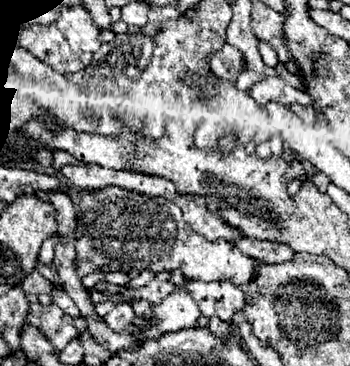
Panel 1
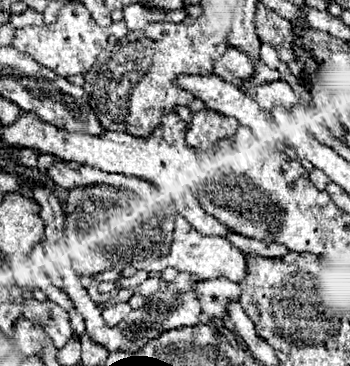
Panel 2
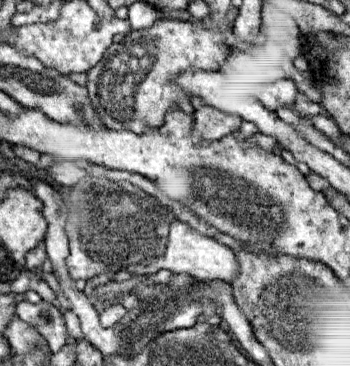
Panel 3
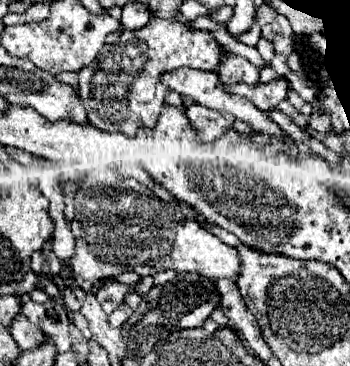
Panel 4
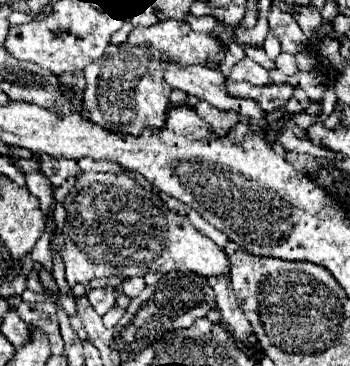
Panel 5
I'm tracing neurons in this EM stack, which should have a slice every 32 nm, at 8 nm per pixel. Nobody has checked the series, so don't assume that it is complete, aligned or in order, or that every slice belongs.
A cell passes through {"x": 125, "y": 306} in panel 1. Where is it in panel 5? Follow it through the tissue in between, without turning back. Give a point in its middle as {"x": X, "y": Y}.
{"x": 113, "y": 316}

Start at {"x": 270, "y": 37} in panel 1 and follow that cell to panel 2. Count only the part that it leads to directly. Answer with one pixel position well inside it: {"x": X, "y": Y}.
{"x": 271, "y": 28}

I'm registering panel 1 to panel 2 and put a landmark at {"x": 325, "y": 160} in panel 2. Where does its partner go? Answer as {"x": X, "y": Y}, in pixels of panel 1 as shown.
{"x": 328, "y": 162}

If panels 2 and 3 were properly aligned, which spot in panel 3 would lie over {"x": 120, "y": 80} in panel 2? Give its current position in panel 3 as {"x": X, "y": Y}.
{"x": 125, "y": 78}

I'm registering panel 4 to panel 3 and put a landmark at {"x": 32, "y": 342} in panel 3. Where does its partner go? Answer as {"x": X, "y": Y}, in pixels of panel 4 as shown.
{"x": 39, "y": 342}

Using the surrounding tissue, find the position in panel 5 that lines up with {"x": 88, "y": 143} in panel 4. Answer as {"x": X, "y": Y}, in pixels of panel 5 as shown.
{"x": 95, "y": 142}

